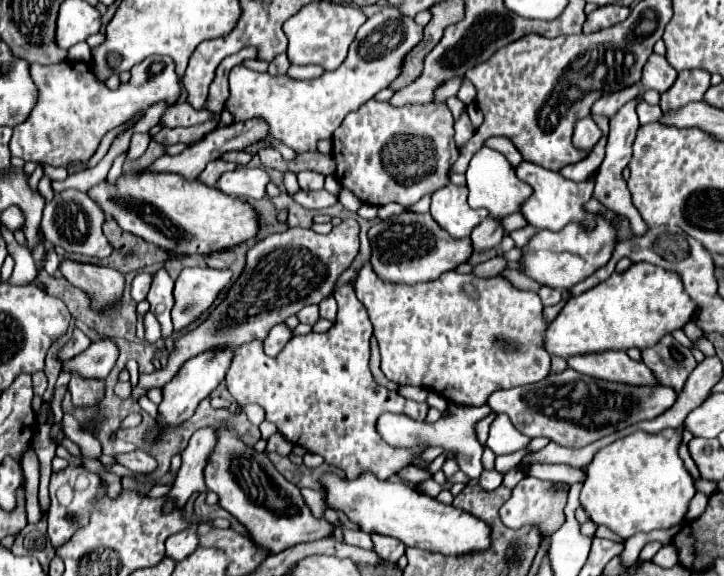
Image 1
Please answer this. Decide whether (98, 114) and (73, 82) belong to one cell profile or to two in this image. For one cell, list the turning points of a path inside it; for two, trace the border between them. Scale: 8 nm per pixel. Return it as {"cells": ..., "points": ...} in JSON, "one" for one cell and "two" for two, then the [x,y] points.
{"cells":"one","points":[[83,100]]}

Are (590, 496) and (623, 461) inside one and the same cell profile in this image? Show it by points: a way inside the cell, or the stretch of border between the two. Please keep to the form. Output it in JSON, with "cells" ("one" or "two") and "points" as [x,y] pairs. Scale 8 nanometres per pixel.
{"cells":"one","points":[[603,479]]}

